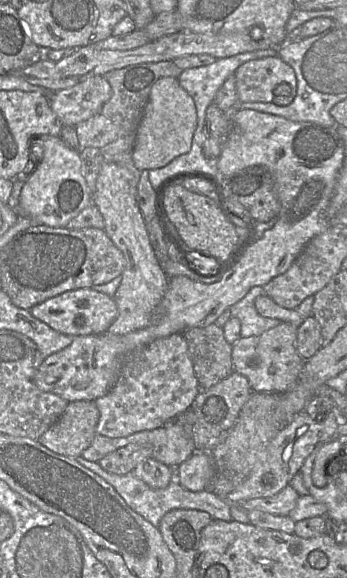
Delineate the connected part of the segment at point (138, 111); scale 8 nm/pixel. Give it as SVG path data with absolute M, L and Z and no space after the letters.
M165 60L130 65L109 71L104 75L111 86L112 95L104 103L100 112L115 125L116 139L103 147L86 147L80 149L82 174L91 193L91 199L99 170L105 163L115 163L126 169L134 177L135 182L138 183L141 170L134 165L132 154L137 128L148 101L151 87L161 77L173 77L177 79L181 71L173 60Z

